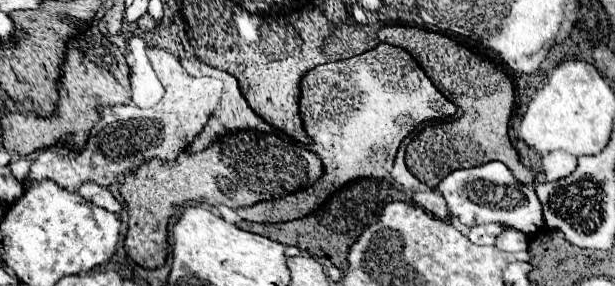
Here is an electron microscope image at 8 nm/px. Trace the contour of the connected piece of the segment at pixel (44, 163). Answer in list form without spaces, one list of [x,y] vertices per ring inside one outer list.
[[[158,47],[148,49],[148,59],[158,71],[158,79],[166,91],[162,101],[152,109],[140,109],[136,105],[106,107],[106,111],[100,113],[100,123],[90,131],[90,137],[98,137],[98,147],[94,143],[86,143],[84,151],[76,157],[64,157],[56,151],[43,150],[30,167],[30,183],[52,179],[68,191],[78,191],[86,181],[108,187],[118,179],[118,175],[128,173],[154,157],[162,161],[174,161],[180,151],[184,151],[196,139],[210,115],[218,109],[222,81],[212,77],[190,77],[174,55]]]

